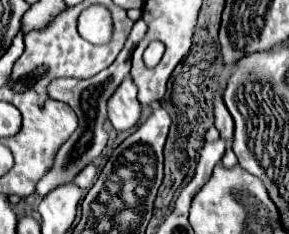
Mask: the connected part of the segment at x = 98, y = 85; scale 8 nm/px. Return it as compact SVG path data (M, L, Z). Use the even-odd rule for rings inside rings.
M137 19L135 25L133 25L133 31L125 43L125 47L121 49L121 53L117 55L117 59L107 67L103 69L101 73L97 73L95 77L91 79L55 79L51 85L49 85L49 95L57 101L63 101L67 105L73 107L73 111L77 113L79 117L79 127L75 129L75 133L61 145L57 157L55 157L55 165L45 173L45 177L37 183L37 195L45 197L51 189L63 185L63 183L69 183L73 181L73 177L85 167L89 165L97 155L101 155L101 151L105 149L107 145L107 131L103 129L103 123L107 119L107 99L113 95L113 91L119 87L119 83L129 75L131 71L131 53L133 49L137 47L137 43L145 37L147 33L147 25L143 19Z

